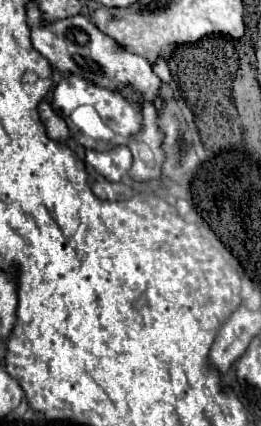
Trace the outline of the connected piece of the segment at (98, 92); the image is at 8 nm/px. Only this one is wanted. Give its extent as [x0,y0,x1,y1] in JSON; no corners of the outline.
[52,75,142,147]

